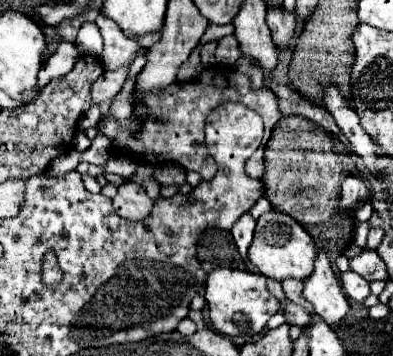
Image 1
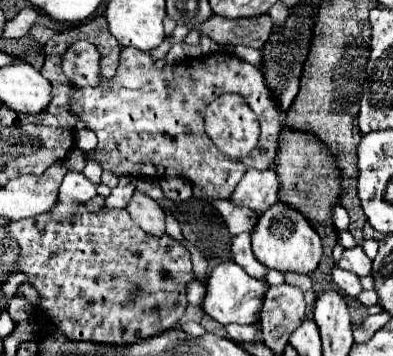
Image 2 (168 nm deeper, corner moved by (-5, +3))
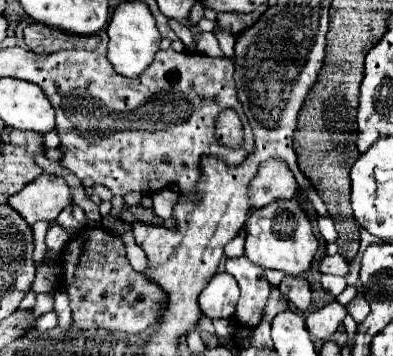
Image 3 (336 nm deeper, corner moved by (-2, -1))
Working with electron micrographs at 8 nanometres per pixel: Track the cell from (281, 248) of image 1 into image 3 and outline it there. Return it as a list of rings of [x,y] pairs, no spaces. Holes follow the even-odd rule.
[[[282,200],[268,204],[260,210],[252,210],[246,220],[246,256],[252,264],[260,268],[274,268],[288,276],[302,276],[308,272],[314,254],[318,250],[318,240],[312,232],[312,224],[298,200]]]

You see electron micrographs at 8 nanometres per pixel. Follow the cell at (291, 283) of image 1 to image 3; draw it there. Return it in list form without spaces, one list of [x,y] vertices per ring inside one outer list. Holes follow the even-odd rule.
[[[286,276],[286,278],[280,282],[278,290],[280,290],[284,296],[288,296],[290,302],[292,302],[298,310],[302,310],[302,312],[308,310],[308,306],[310,306],[310,284],[308,284],[304,278]]]

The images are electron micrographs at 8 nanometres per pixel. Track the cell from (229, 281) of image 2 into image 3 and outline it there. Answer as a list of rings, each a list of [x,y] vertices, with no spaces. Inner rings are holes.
[[[216,274],[210,284],[200,292],[198,304],[208,318],[234,318],[236,302],[240,298],[240,288],[232,274]]]

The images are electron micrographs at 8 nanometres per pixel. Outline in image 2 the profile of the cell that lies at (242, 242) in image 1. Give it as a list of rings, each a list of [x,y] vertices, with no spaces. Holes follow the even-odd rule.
[[[239,234],[233,244],[231,244],[231,252],[233,252],[233,262],[239,264],[249,276],[253,278],[265,278],[267,276],[267,268],[257,262],[257,258],[253,256],[253,250],[251,250],[251,234]]]

